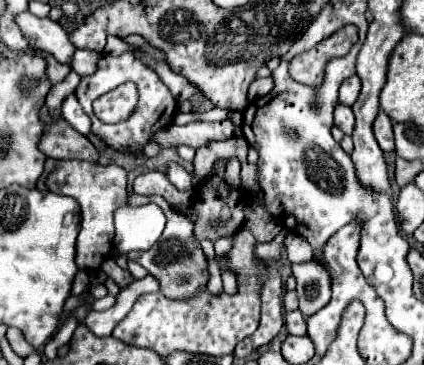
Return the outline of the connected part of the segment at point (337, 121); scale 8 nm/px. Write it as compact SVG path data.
M337 104L333 112L333 124L339 130L343 130L343 134L351 134L353 132L353 110L349 106Z

